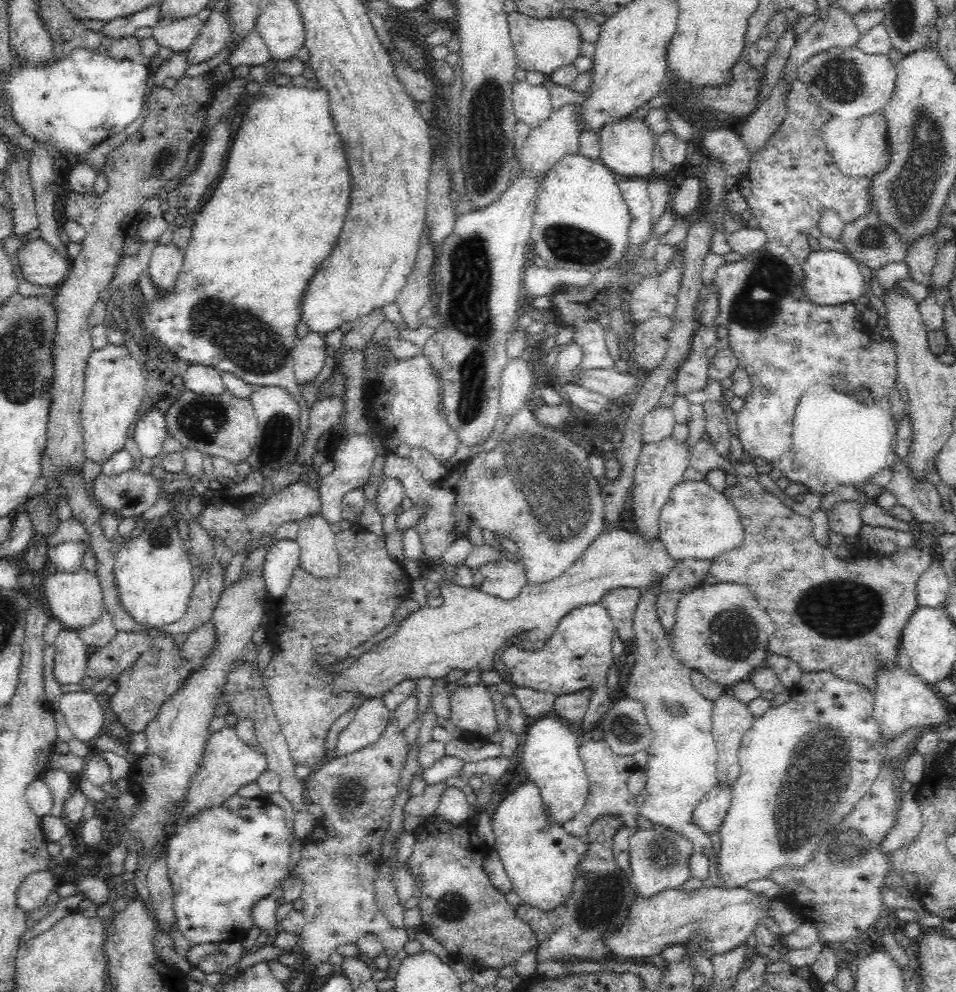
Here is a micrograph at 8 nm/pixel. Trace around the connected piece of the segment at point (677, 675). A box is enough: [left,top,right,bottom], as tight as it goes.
[626,584,717,856]

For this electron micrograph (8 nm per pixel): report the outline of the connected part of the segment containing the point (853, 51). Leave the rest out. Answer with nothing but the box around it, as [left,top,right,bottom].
[797,44,896,121]

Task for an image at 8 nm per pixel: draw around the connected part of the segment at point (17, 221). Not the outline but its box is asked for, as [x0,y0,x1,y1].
[4,160,39,246]

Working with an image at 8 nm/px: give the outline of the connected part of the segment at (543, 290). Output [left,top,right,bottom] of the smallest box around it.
[521,264,592,297]

